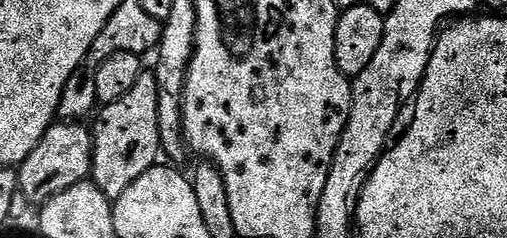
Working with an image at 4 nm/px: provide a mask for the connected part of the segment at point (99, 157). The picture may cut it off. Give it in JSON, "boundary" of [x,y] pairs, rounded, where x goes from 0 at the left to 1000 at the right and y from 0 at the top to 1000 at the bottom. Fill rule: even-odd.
{"boundary":[[[280,303],[274,336],[266,336],[258,387],[243,403],[243,420],[209,429],[189,466],[187,500],[191,517],[181,517],[179,559],[183,571],[183,706],[179,718],[179,761],[199,794],[219,840],[229,840],[282,723],[290,723],[300,697],[312,693],[320,660],[318,592],[314,588],[314,353],[306,336],[300,303]]]}

